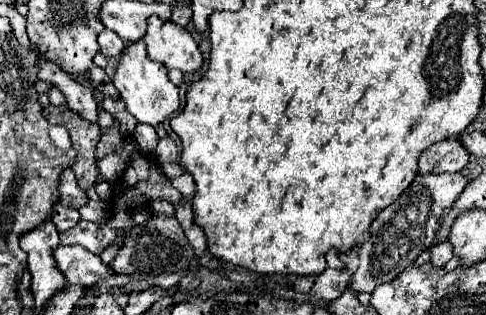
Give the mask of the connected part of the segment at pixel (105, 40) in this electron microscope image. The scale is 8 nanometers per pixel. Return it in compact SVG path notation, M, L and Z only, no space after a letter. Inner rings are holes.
M104 29L98 37L98 45L100 45L100 53L104 53L106 57L116 57L124 51L124 41L114 35L112 29Z

